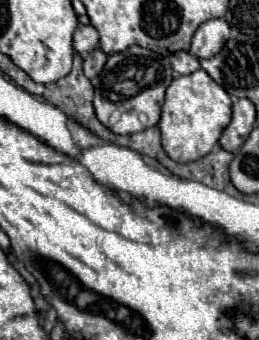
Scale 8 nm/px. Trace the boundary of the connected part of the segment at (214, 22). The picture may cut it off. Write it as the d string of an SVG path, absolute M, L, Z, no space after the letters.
M208 19L196 29L192 37L190 53L206 59L214 57L224 47L228 35L230 35L230 27L224 19Z

